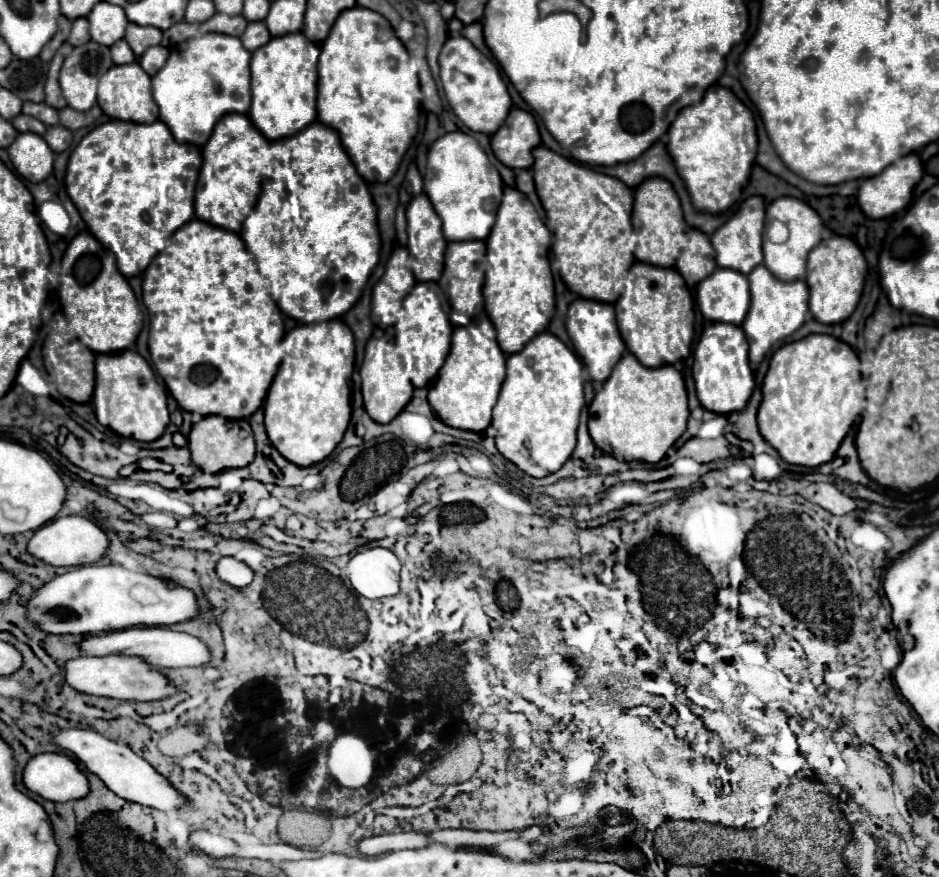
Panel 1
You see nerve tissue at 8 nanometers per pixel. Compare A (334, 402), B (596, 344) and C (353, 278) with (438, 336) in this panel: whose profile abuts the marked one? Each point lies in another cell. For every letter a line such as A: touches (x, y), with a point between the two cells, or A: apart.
A: apart
B: apart
C: apart

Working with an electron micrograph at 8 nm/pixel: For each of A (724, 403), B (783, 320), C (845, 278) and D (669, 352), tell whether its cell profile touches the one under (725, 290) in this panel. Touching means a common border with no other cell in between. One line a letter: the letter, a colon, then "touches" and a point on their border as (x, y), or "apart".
A: touches (724, 321)
B: touches (750, 299)
C: apart
D: touches (694, 297)

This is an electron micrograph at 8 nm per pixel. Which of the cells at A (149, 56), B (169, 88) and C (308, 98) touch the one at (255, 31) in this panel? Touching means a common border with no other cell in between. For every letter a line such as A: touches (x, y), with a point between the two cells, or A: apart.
A: apart
B: touches (244, 45)
C: touches (261, 45)

